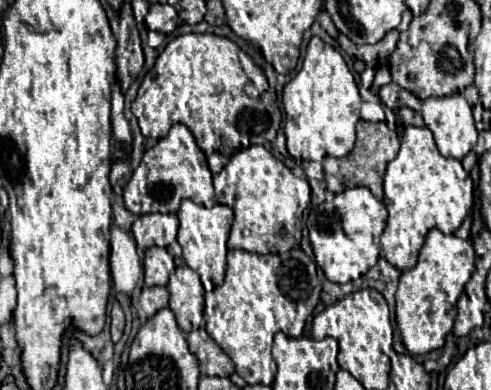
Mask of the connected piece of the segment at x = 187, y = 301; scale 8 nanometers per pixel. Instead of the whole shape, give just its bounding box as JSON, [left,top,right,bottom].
[167,266,205,332]

